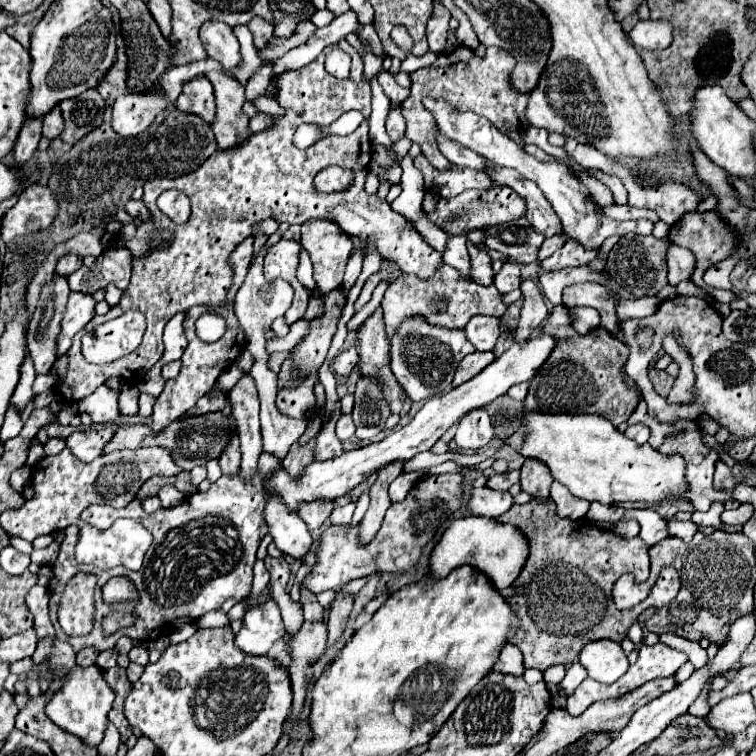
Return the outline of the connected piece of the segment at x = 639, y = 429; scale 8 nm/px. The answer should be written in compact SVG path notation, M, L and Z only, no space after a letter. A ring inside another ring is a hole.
M629 425L625 435L633 439L637 445L645 445L649 439L649 429L645 429L645 425Z

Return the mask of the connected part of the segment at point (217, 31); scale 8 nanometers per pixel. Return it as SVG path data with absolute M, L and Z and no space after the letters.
M209 21L207 25L201 27L201 41L203 41L209 57L219 61L225 69L239 65L239 61L241 61L239 41L233 35L231 27L217 23L217 21Z

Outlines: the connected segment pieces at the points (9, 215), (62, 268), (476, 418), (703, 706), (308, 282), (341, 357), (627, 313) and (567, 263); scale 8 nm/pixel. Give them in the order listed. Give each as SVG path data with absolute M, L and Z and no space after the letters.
M29 185L19 195L19 201L3 215L1 237L5 243L9 243L15 237L37 233L51 225L55 213L57 213L55 195L47 187Z
M67 253L67 255L63 255L63 257L59 259L55 273L59 273L59 275L71 275L71 273L77 271L81 265L83 265L83 259L81 259L81 257L77 257L77 255L73 255L73 253Z
M475 409L467 413L459 425L455 435L455 445L459 449L481 449L493 439L493 427L485 409Z
M713 678L709 679L699 697L688 708L688 712L697 717L706 717L711 710L707 703L708 693L711 691Z
M302 248L300 253L301 263L299 263L299 269L297 269L297 277L299 277L299 281L303 283L303 287L311 293L311 299L315 299L315 297L319 297L321 293L319 293L319 287L315 285L315 279L313 279L313 266L310 260L310 257Z
M351 347L351 349L343 351L343 353L339 353L331 367L333 367L339 375L349 375L349 373L355 369L357 363L359 363L359 353L357 353L355 347Z
M641 297L637 301L623 301L621 307L617 309L617 323L621 325L623 321L629 319L643 319L647 315L653 315L657 307L655 297Z
M569 239L559 251L553 253L553 257L545 259L541 263L541 267L545 271L559 271L565 267L579 267L579 265L589 265L589 261L593 261L597 257L597 251L589 251L583 245L579 245L577 241Z

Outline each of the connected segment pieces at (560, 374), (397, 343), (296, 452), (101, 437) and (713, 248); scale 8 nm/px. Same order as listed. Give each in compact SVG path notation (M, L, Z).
M557 305L547 317L543 333L553 337L559 335L559 343L539 373L533 377L525 397L525 409L541 413L595 413L607 417L615 427L625 423L639 401L637 391L627 387L623 381L623 365L629 357L627 345L615 339L603 327L597 327L595 331L581 337L571 327L569 313L563 305Z
M413 317L403 321L391 339L391 371L411 401L425 401L449 391L457 365L473 351L475 347L467 341L465 331L435 327L423 317Z
M311 441L311 443L305 445L305 447L299 447L299 443L295 443L295 445L291 447L291 451L289 451L289 455L283 459L283 467L285 467L293 477L297 477L309 463L313 463L313 443L315 443L315 441Z
M103 425L101 429L93 429L93 431L81 429L71 433L65 439L65 445L79 461L91 463L95 457L101 455L101 449L107 445L107 441L113 437L115 431L117 431L117 425Z
M695 211L695 213L685 213L685 215L671 227L671 231L669 231L669 241L671 241L673 245L679 245L679 247L689 249L689 251L695 255L695 271L693 271L693 275L691 275L691 281L693 281L697 287L701 287L701 289L705 289L707 293L711 293L719 303L731 303L731 301L735 299L733 291L715 289L715 287L711 287L711 285L707 285L707 283L703 281L703 273L705 273L711 265L715 265L715 263L723 261L725 257L729 257L729 255L733 253L735 245L739 245L735 231L729 229L723 221L719 221L719 215L717 215L715 211L711 211L711 213L697 213L697 211Z

